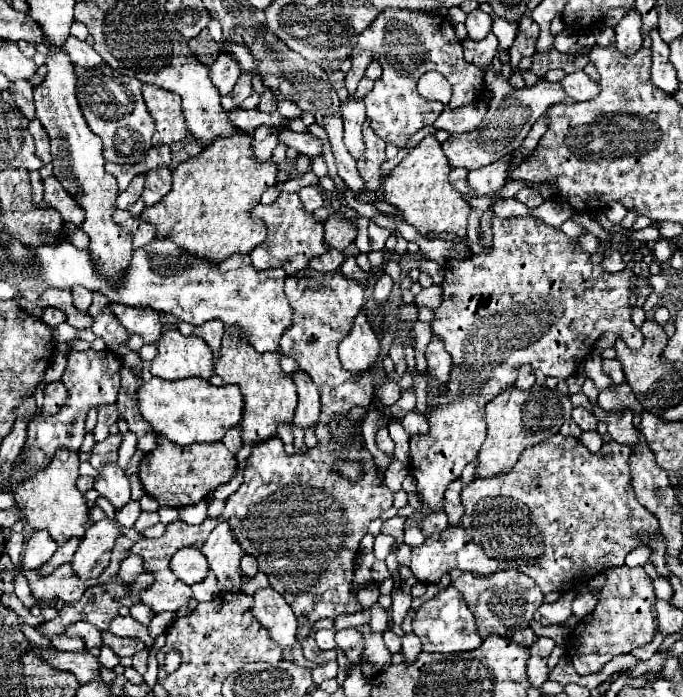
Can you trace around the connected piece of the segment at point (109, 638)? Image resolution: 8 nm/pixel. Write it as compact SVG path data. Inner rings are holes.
M102 631L104 645L110 645L118 657L132 657L144 649L144 643L134 637L116 637L110 631Z

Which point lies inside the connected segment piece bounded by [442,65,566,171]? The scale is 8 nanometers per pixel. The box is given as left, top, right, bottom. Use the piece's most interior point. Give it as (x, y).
(504, 128)

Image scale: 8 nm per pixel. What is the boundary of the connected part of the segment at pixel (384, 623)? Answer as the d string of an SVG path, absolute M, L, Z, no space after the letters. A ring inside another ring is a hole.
M374 603L370 607L370 615L372 615L372 619L370 619L370 629L372 631L386 631L388 629L388 625L390 625L388 623L388 611L384 607Z

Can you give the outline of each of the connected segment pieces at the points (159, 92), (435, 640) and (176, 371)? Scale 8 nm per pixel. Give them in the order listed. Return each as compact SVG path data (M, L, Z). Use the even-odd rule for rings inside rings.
M144 85L142 95L150 115L156 121L156 131L152 137L154 145L170 145L186 139L186 123L182 115L182 107L176 93L166 89L158 89L158 85Z
M450 585L430 601L426 601L414 615L412 621L414 633L422 641L422 649L428 653L452 653L452 651L472 651L482 645L482 637L478 635L474 615L464 605L462 595Z
M176 329L166 331L158 339L158 355L150 369L152 375L166 381L186 377L210 379L214 375L214 357L210 347L196 335L184 337Z

